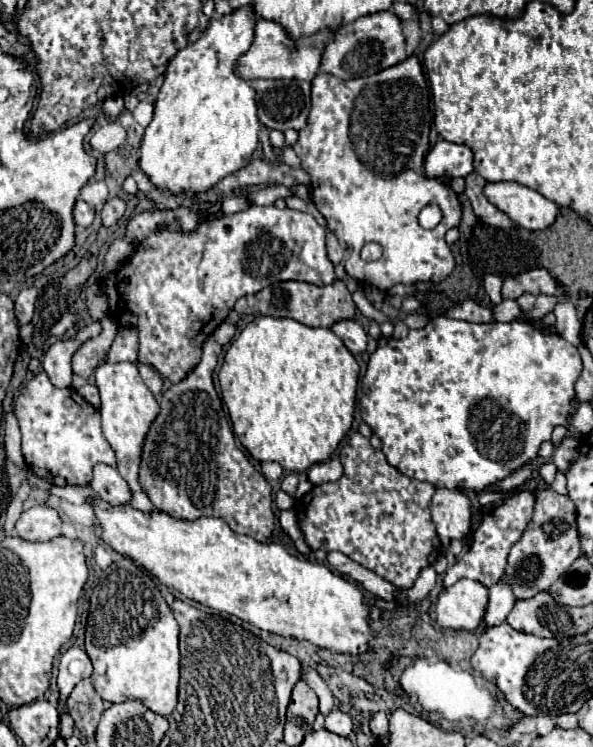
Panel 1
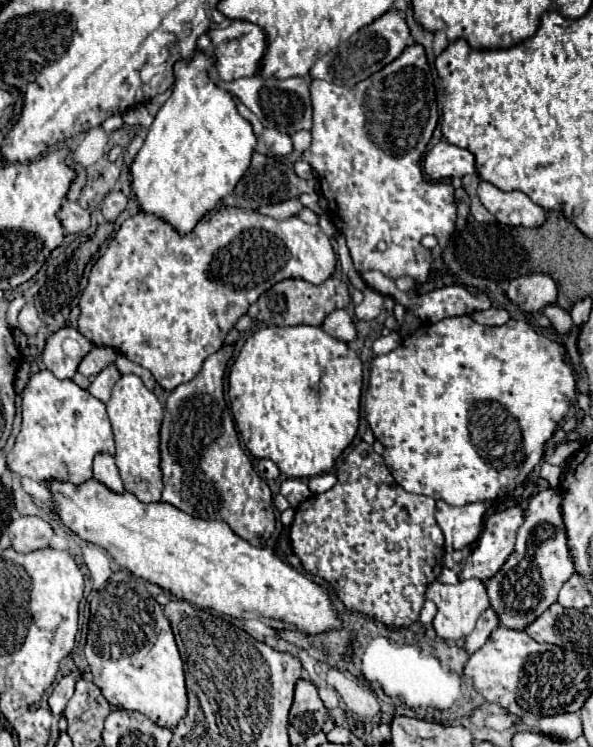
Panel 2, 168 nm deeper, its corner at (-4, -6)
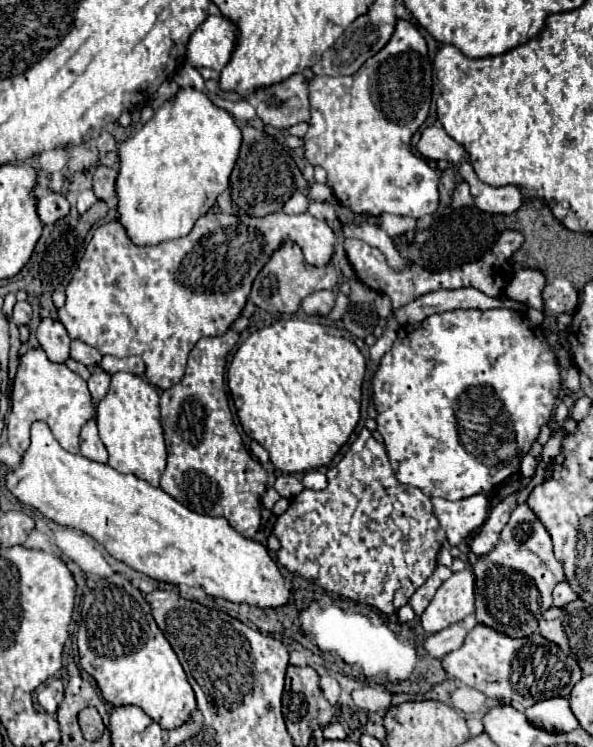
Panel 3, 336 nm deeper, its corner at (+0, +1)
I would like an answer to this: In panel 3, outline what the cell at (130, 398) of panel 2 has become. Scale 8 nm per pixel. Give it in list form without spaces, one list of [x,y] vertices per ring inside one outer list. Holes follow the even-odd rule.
[[[117,372],[111,376],[111,388],[97,406],[99,436],[109,452],[107,464],[123,474],[137,474],[151,486],[159,486],[159,478],[165,470],[165,440],[159,416],[159,394],[145,378]]]

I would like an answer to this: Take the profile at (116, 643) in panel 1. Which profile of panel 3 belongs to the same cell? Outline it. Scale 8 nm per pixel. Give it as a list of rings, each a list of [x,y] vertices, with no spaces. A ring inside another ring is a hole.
[[[111,574],[107,578],[99,578],[95,588],[83,596],[81,608],[83,624],[77,632],[77,646],[81,656],[81,668],[95,678],[103,700],[111,706],[139,706],[149,718],[153,718],[163,730],[173,730],[185,724],[195,710],[195,692],[183,672],[183,666],[173,652],[167,638],[161,634],[151,616],[151,606],[145,602],[145,596],[139,588],[131,586],[131,582],[121,574]]]

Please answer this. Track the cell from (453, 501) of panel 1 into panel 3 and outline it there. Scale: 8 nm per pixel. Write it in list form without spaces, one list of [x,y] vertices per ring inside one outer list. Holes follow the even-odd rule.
[[[475,494],[457,502],[445,498],[431,498],[431,502],[435,506],[435,516],[439,518],[451,546],[457,546],[471,532],[475,532],[481,522],[485,522],[489,512],[489,502],[485,494]]]

